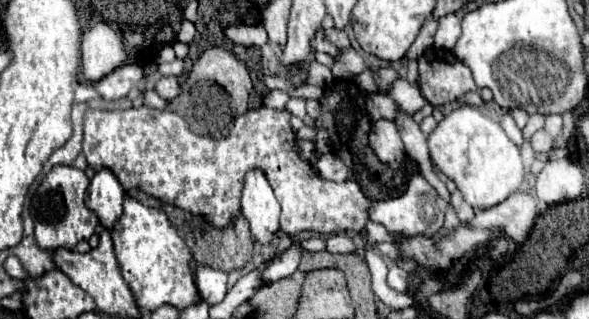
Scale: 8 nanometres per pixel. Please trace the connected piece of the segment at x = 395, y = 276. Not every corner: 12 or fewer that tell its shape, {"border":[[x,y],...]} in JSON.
{"border":[[393,265],[387,275],[387,285],[407,293],[409,273]]}

